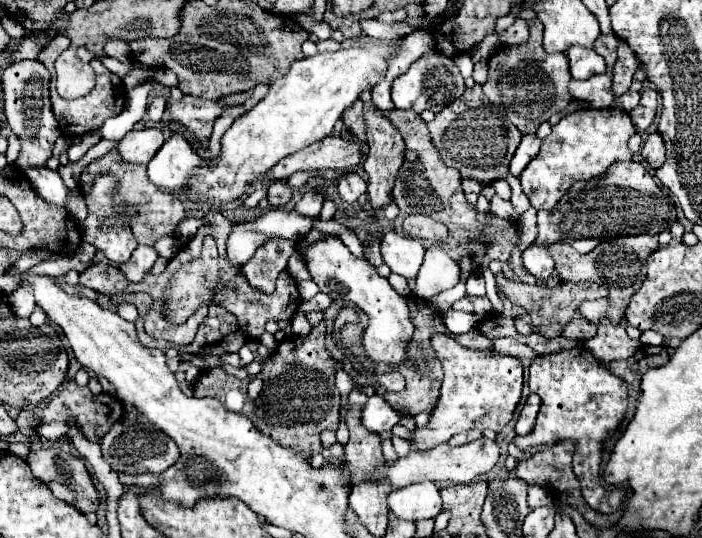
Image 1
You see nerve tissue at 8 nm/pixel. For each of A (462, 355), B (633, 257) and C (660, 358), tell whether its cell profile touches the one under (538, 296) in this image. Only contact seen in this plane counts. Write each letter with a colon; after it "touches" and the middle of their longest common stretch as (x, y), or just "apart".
A: apart
B: touches (589, 300)
C: apart

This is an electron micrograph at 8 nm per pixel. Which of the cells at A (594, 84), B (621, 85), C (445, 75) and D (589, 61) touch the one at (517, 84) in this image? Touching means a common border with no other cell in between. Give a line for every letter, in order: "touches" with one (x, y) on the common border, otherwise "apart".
A: touches (569, 90)
B: apart
C: apart
D: touches (569, 65)

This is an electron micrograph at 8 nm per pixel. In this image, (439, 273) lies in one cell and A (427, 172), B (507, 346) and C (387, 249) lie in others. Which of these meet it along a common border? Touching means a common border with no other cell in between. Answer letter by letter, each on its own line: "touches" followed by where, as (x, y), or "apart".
A: touches (451, 258)
B: apart
C: touches (421, 263)

